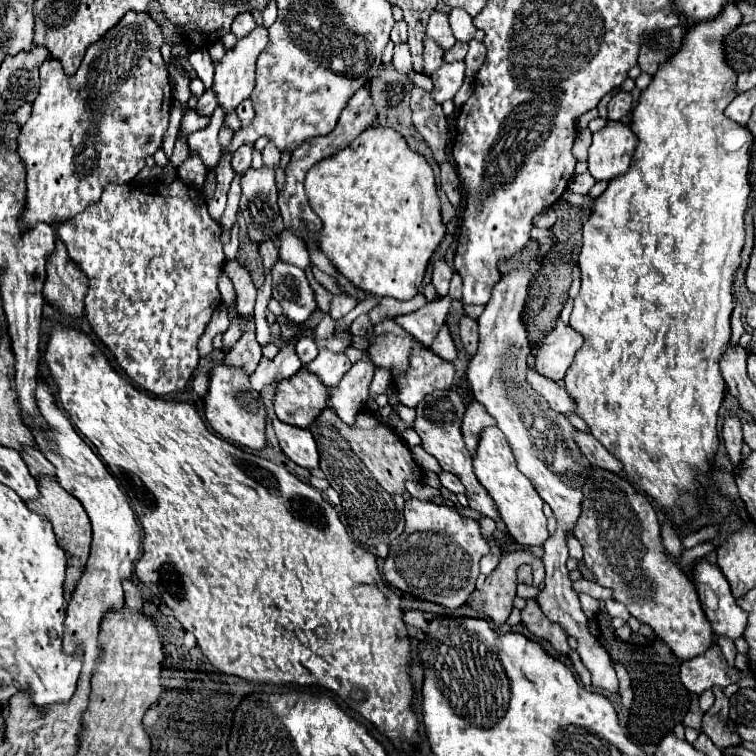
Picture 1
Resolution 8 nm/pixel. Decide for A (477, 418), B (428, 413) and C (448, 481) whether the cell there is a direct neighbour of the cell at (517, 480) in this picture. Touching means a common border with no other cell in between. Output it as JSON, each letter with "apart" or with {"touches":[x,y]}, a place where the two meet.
{"A":{"touches":[480,437]},"B":{"touches":[485,488]},"C":"apart"}

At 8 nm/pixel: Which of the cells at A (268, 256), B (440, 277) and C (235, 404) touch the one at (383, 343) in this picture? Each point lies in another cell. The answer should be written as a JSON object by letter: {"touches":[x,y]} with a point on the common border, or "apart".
{"A":"apart","B":"apart","C":"apart"}

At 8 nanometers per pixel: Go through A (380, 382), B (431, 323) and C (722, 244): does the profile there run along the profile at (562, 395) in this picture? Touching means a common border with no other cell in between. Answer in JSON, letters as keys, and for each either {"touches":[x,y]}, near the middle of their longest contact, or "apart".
{"A":"apart","B":"apart","C":{"touches":[570,396]}}

